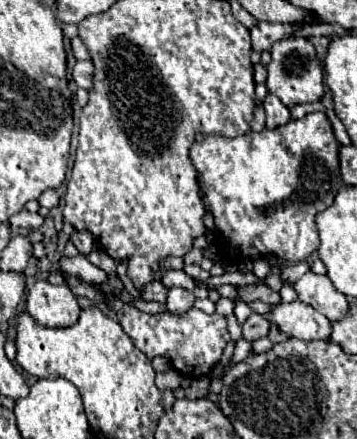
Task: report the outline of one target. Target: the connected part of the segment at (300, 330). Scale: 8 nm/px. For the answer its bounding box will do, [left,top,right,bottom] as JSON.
[270,300,332,342]

